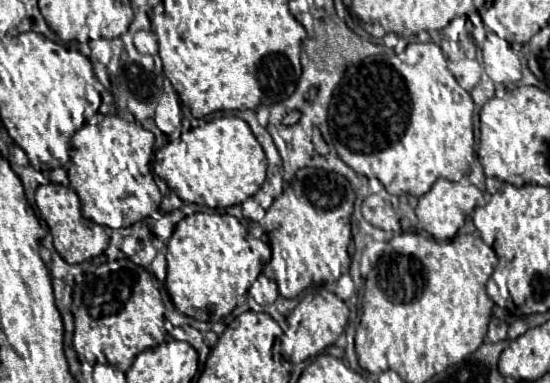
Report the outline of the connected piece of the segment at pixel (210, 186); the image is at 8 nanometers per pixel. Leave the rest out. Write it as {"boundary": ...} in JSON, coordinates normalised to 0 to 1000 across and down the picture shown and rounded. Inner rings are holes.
{"boundary":[[[404,300],[331,347],[331,363],[316,363],[287,389],[278,449],[298,467],[331,525],[407,546],[447,525],[476,488],[484,467],[484,405],[447,316],[425,300]]]}

